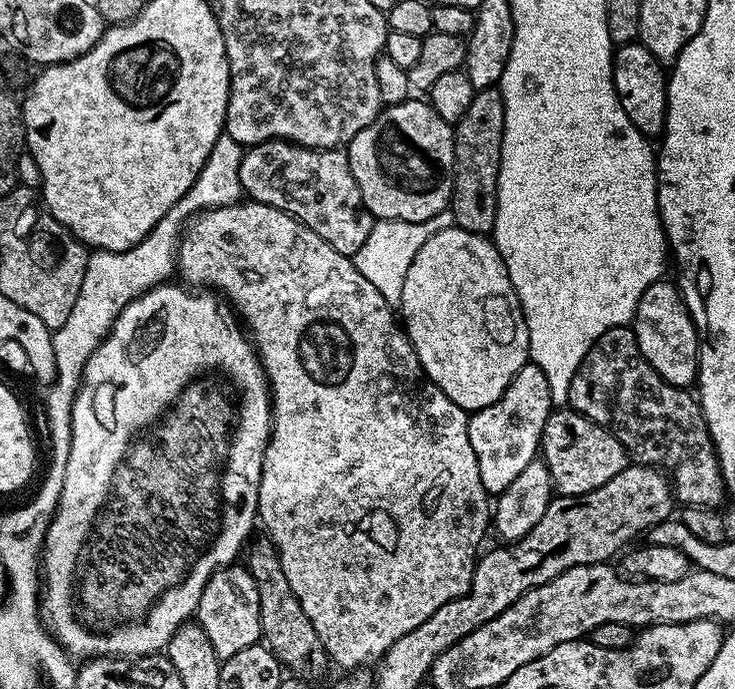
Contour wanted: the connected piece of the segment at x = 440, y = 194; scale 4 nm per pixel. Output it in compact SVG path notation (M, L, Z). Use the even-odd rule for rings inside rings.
M409 98L381 107L374 122L354 134L346 151L362 202L376 220L426 222L452 203L453 125L448 124L427 99Z

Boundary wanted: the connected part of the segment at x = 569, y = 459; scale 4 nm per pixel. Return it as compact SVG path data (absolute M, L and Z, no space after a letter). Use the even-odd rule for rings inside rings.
M571 410L549 412L548 421L540 439L539 455L550 470L553 489L562 496L581 496L590 490L598 490L598 486L606 486L606 482L610 482L614 474L622 474L622 470L630 463L628 451L622 446L622 442L618 442L618 438L614 438L612 432L606 431L601 424L595 424L581 412Z

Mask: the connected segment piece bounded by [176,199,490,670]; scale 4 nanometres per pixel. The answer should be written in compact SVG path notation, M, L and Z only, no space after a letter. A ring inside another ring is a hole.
M245 199L196 213L180 234L180 242L176 246L176 268L178 276L180 272L179 279L185 285L203 286L208 290L217 288L224 292L223 299L228 299L227 303L233 309L237 308L235 311L239 319L248 323L247 331L254 341L254 352L260 358L260 367L268 378L270 389L270 439L260 457L258 520L264 523L263 531L274 542L282 570L286 570L286 578L290 581L290 590L294 590L298 602L302 602L302 610L306 610L306 618L310 618L318 638L323 642L329 661L335 667L337 664L344 668L340 670L363 669L368 666L364 664L371 660L372 663L379 661L385 650L402 638L402 634L410 634L414 626L422 626L422 622L426 622L438 606L446 606L446 602L464 596L466 590L470 590L478 559L476 547L483 542L484 531L490 528L490 494L482 486L474 446L470 446L469 413L446 398L443 390L425 376L414 346L408 341L407 332L398 323L397 313L388 305L386 298L374 290L373 284L358 274L355 263L349 257L338 254L334 246L318 238L318 234L314 234L314 230L306 227L301 220L274 206Z

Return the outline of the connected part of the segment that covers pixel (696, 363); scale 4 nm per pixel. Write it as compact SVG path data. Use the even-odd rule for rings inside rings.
M668 278L656 280L646 290L646 294L642 294L636 311L634 331L646 362L654 366L656 373L667 384L687 389L697 383L700 370L700 337L684 296L673 281L671 284Z

